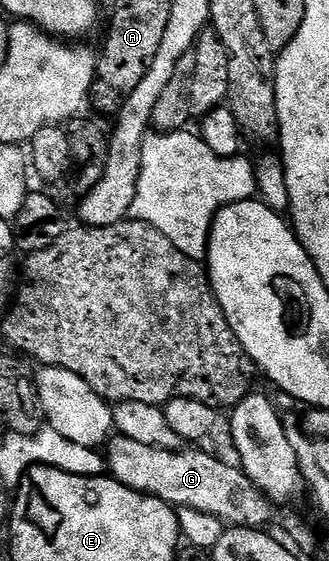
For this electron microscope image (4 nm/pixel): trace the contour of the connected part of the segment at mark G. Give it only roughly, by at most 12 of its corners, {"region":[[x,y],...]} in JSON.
{"region":[[116,434],[122,486],[228,526],[267,529],[273,501],[243,468]]}

